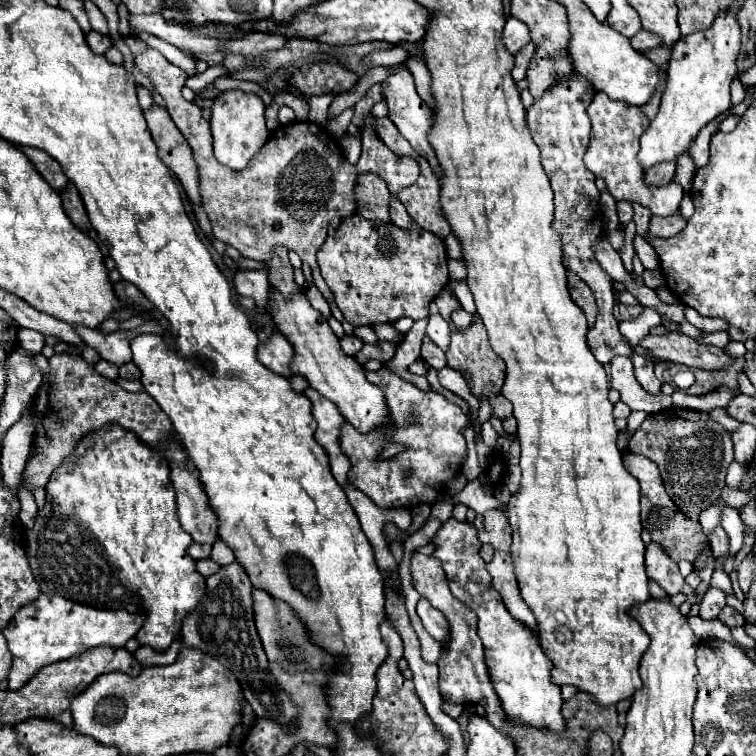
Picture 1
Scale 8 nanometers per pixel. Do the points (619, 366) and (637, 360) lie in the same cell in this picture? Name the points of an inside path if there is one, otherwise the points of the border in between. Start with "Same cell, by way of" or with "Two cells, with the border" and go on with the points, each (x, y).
Two cells, with the border (631, 358), (634, 375), (638, 383), (648, 393), (652, 393), (652, 395), (659, 395), (661, 392)

